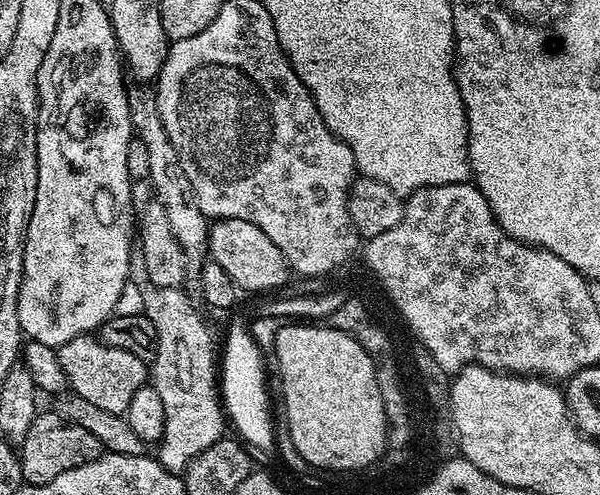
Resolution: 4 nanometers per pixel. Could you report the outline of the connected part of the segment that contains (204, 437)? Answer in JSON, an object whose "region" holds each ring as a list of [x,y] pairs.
{"region":[[[140,251],[130,254],[129,284],[138,289],[146,289],[142,293],[141,312],[156,327],[156,355],[152,362],[152,384],[160,391],[160,399],[164,402],[164,435],[157,442],[156,459],[169,473],[185,474],[190,461],[200,455],[212,443],[223,440],[222,421],[224,423],[223,399],[220,396],[220,361],[214,357],[214,337],[206,326],[206,321],[194,310],[190,297],[182,287],[156,287],[148,279],[148,267],[144,267],[144,255]]]}

